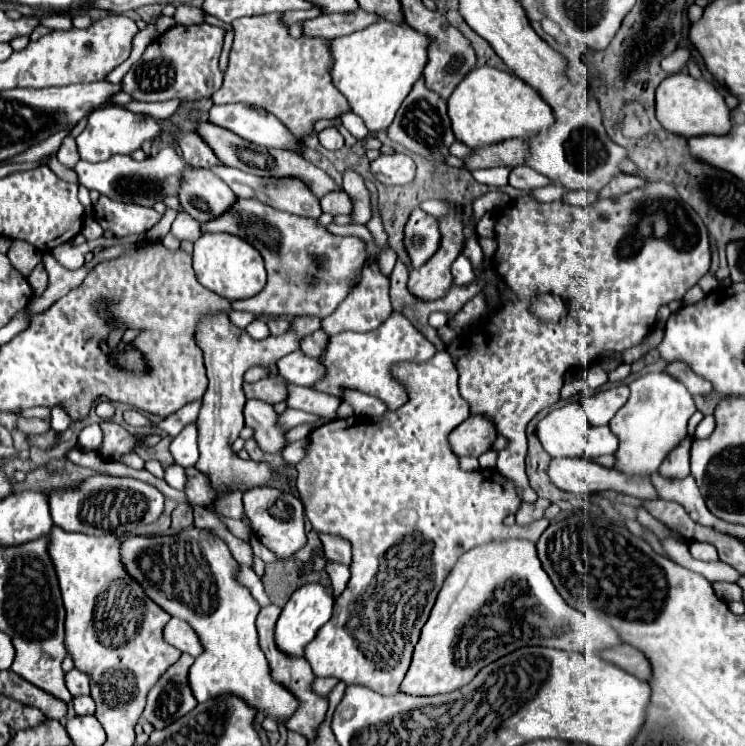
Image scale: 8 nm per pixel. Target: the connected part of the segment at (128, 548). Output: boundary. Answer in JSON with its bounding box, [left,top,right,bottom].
[121,528,299,722]

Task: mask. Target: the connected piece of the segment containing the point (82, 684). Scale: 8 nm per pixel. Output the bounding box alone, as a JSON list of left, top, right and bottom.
[65,670,89,696]

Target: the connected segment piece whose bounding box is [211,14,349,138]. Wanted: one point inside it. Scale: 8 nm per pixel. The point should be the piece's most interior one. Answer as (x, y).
(290, 78)

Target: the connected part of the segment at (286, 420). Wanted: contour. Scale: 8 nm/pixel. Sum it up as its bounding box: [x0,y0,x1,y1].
[279,408,321,432]

